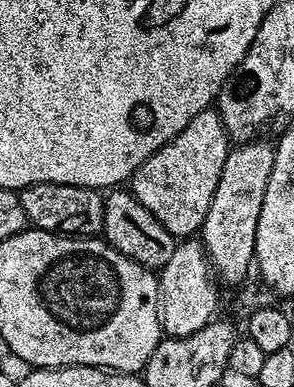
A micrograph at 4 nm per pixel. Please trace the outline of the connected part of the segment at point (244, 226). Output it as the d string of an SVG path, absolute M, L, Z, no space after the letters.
M248 140L235 145L221 167L220 180L213 191L205 222L200 229L200 242L210 257L211 265L219 279L241 283L248 268L252 266L255 248L256 226L260 206L272 170L274 151L271 145L257 140Z

